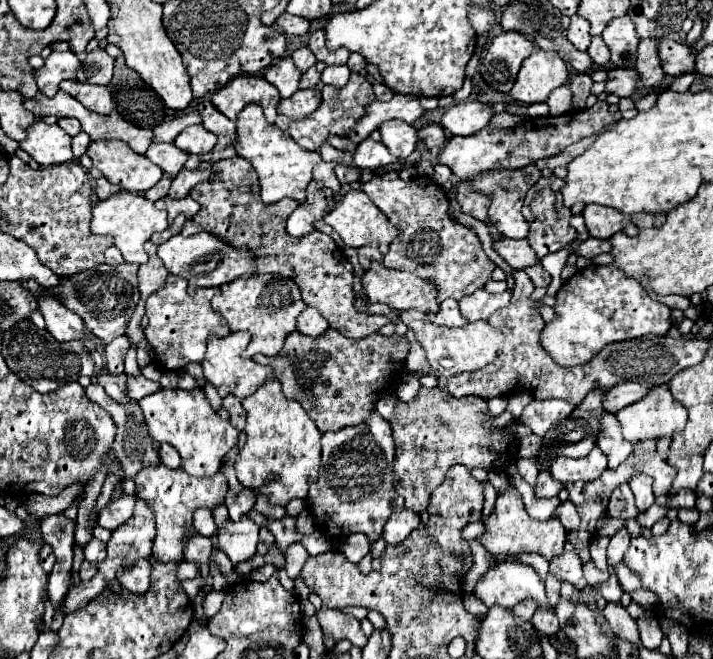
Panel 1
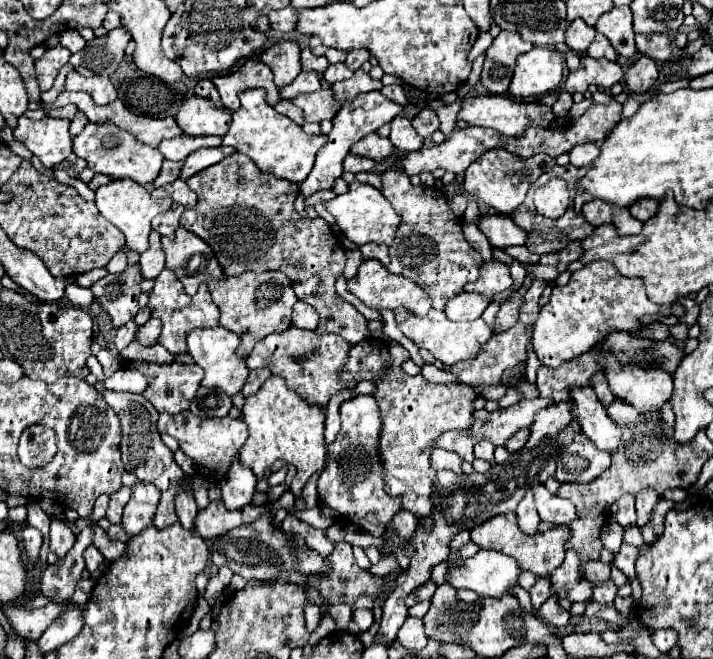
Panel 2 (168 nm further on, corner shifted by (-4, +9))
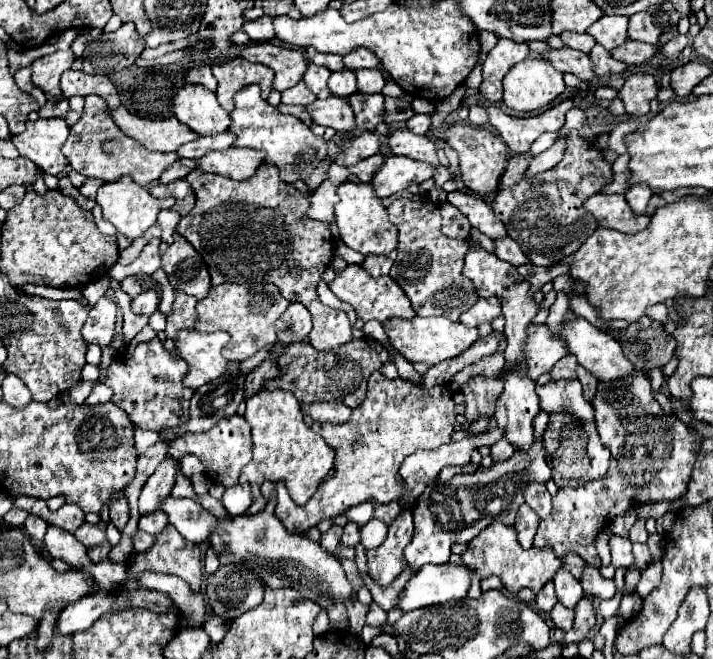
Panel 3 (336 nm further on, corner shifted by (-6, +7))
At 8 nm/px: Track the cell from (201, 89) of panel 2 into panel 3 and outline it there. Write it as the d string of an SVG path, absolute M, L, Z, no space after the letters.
M198 65L198 67L190 69L186 73L186 81L188 83L200 83L200 85L208 87L210 91L216 91L216 79L214 79L214 75L210 71L210 65Z

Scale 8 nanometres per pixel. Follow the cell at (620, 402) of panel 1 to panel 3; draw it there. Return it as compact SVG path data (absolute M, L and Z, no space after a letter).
M576 367L576 373L578 373L578 381L582 383L582 395L584 395L584 399L590 401L594 397L594 393L596 393L598 379L590 371L586 371L584 367Z

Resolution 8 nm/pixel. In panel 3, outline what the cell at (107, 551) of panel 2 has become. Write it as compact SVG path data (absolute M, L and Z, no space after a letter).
M84 523L80 525L76 531L74 531L74 537L84 543L84 547L94 547L94 545L100 545L102 541L106 541L106 533L104 533L104 527L106 523L98 523L98 525L90 525L90 523Z

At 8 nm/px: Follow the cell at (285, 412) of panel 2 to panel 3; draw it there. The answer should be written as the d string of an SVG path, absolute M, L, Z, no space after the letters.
M260 391L256 397L246 399L246 421L252 427L254 441L254 457L242 469L240 483L250 483L252 499L260 497L260 485L264 481L284 481L290 497L298 505L306 505L306 501L316 493L318 483L328 475L334 463L332 449L326 445L320 433L312 431L304 425L300 403L290 391Z

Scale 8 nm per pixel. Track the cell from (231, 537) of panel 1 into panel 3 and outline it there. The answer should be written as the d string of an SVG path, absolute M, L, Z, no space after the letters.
M170 495L158 505L158 509L166 513L168 523L174 525L190 543L206 541L212 527L216 527L216 517L202 509L194 499L174 499Z

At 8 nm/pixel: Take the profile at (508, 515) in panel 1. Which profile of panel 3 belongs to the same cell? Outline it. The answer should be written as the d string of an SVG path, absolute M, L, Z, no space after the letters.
M500 521L490 523L484 531L480 531L480 535L476 535L468 543L468 549L462 553L462 563L466 567L470 567L472 571L476 571L480 575L480 579L486 579L490 575L500 577L502 585L510 593L518 593L524 587L538 593L548 581L554 579L556 571L560 569L560 559L552 553L552 549L534 549L532 547L532 549L524 551L516 539L514 527L508 527Z

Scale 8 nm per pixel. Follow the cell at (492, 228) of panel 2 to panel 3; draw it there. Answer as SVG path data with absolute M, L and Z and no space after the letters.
M454 191L448 193L448 203L452 203L464 217L468 217L470 225L480 229L484 235L488 235L490 239L500 239L506 235L504 225L500 223L500 219L494 215L492 207L480 199L480 197L470 197L468 193L462 191Z

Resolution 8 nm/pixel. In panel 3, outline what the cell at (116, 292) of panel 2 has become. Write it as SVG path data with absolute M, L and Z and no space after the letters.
M146 289L142 291L134 301L132 301L132 311L134 313L144 313L144 315L152 315L158 309L160 297L154 289Z

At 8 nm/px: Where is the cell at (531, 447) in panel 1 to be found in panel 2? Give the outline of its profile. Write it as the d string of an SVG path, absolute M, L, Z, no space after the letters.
M520 429L520 431L506 443L506 449L508 449L510 453L516 453L518 449L522 449L522 447L526 445L528 437L530 437L530 429Z

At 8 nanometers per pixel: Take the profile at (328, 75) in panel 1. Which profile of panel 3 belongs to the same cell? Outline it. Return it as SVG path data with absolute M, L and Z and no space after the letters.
M348 69L336 71L328 79L328 89L336 97L350 97L350 95L354 95L358 91L356 75L352 71L348 71Z

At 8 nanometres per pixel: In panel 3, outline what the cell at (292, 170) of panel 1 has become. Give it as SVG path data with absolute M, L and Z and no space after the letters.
M248 85L242 87L234 95L234 111L230 113L230 131L238 137L236 147L250 147L250 149L262 149L268 153L268 163L276 165L282 177L298 177L306 179L320 159L326 155L326 141L322 137L316 137L298 117L284 115L276 107L272 107L268 101L260 97L260 87Z

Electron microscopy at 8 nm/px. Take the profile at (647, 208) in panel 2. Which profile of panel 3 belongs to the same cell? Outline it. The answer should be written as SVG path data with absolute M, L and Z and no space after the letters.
M638 183L638 185L632 185L626 191L624 197L630 203L630 207L632 207L634 213L646 213L646 205L648 205L648 201L652 197L652 191L650 191L650 187L646 187L646 183L644 185Z

